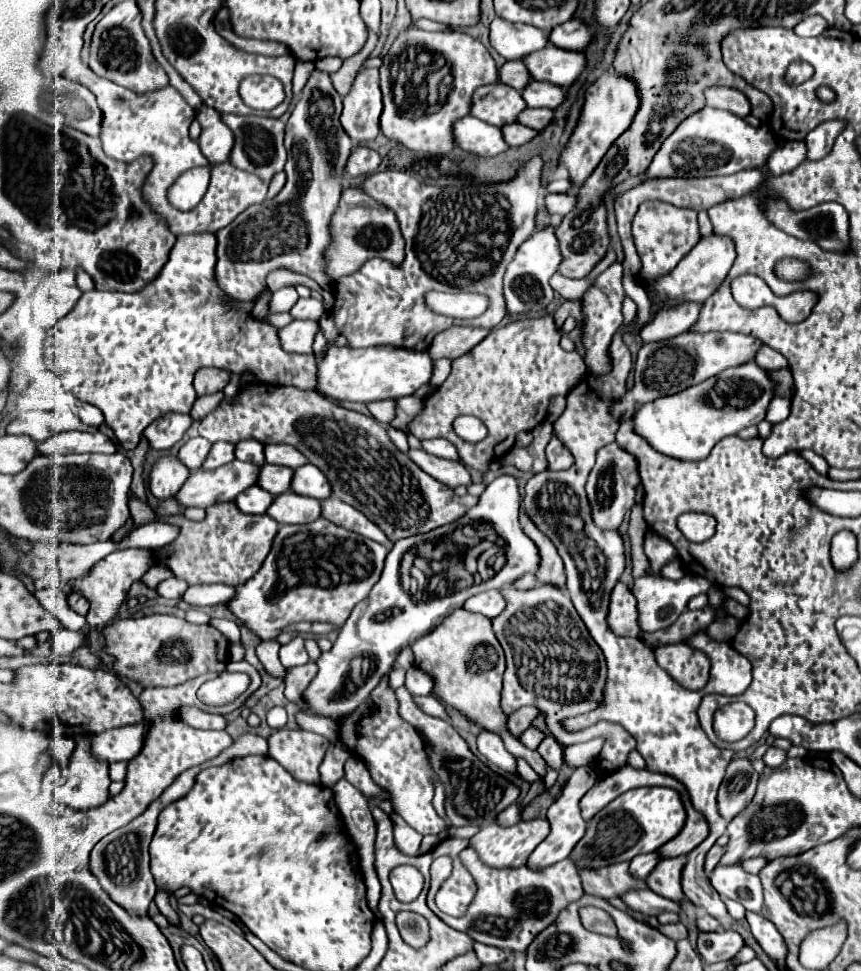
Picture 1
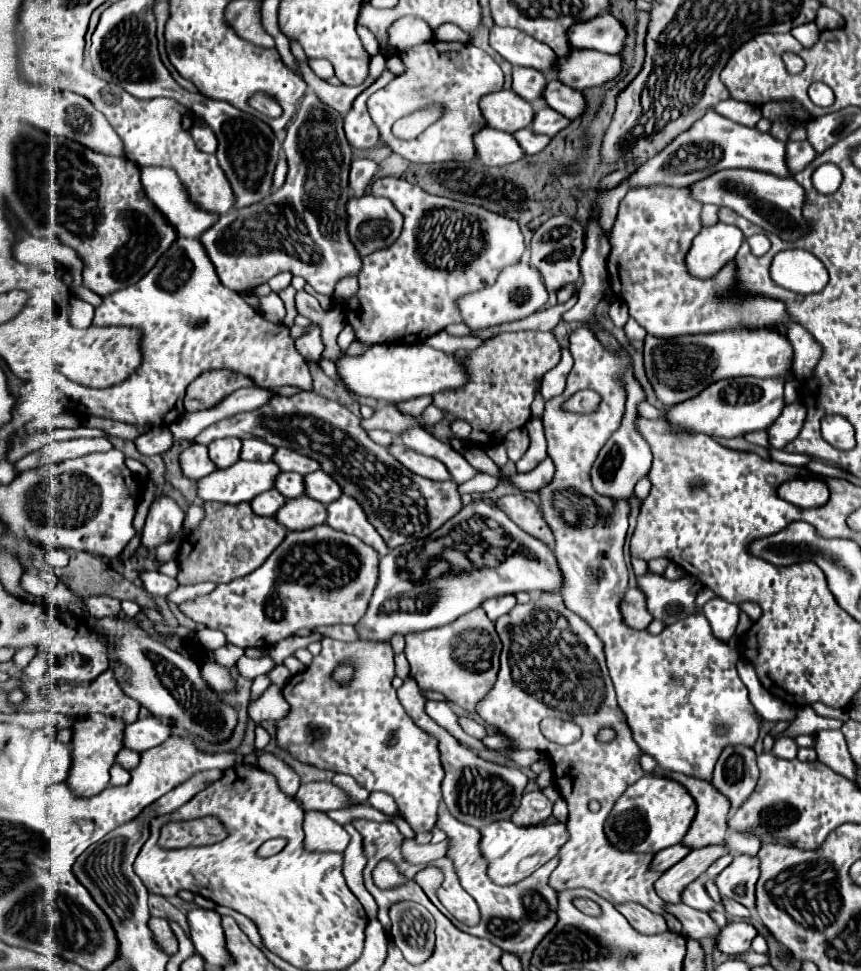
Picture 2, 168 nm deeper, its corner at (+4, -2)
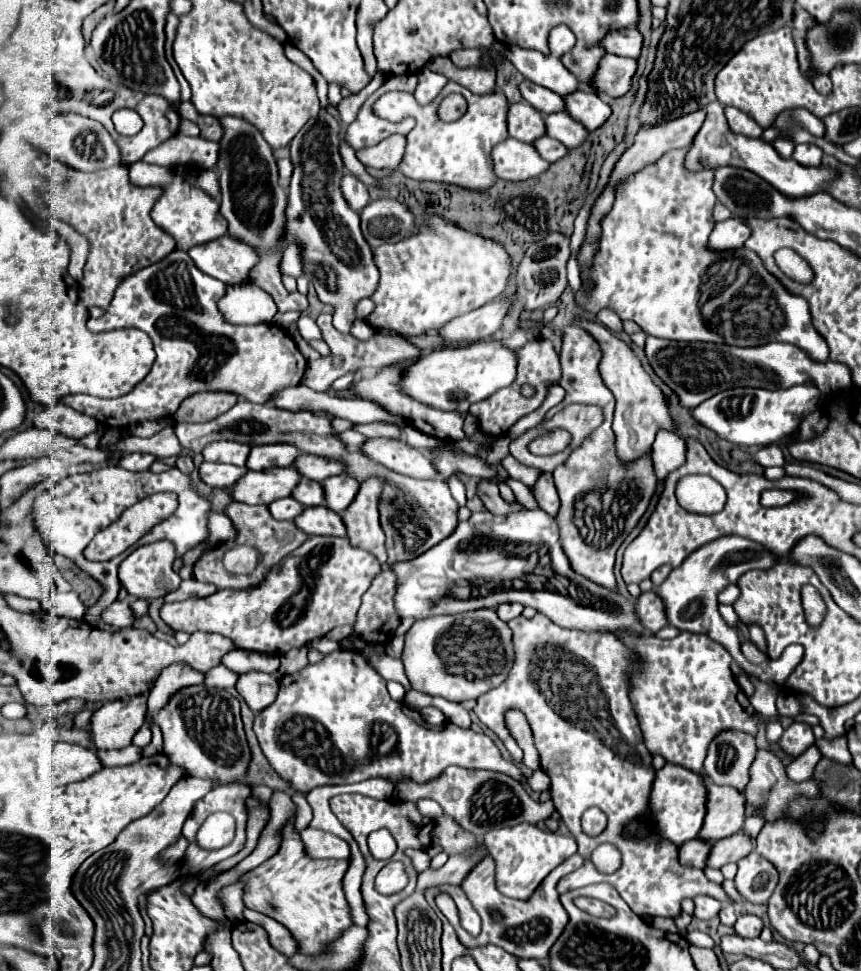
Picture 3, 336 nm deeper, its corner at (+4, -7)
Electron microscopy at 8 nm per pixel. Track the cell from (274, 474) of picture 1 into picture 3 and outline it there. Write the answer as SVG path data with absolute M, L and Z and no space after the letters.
M301 478L299 484L293 488L291 498L301 502L303 506L319 506L323 504L323 488L321 482L313 482L309 478Z

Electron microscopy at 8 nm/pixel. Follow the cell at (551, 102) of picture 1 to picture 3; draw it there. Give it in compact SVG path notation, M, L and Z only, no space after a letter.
M583 88L571 92L569 96L563 96L563 102L565 102L565 110L569 112L569 116L581 122L587 130L599 128L611 114L611 108L609 104L605 104L603 98Z

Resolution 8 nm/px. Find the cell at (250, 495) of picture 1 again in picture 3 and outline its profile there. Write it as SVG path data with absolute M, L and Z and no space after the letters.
M281 498L281 500L271 502L267 508L275 520L295 520L295 516L301 514L303 504L299 504L293 498Z

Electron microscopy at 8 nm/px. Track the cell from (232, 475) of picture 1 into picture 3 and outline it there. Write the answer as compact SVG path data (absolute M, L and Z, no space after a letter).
M293 466L267 468L261 472L247 470L229 488L229 496L233 502L243 502L243 504L271 504L273 500L289 496L299 478L301 476Z

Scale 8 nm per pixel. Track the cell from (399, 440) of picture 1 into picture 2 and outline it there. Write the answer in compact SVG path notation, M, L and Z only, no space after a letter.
M371 429L371 431L367 431L367 433L369 433L369 437L371 437L375 443L379 443L379 445L385 445L385 447L389 447L389 445L393 443L393 435L391 435L389 431Z

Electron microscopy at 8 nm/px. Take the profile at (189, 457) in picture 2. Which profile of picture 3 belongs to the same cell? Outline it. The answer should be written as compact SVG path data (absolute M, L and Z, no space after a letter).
M203 462L199 466L199 478L211 488L229 488L241 474L245 474L245 468L233 468L227 464L213 462Z

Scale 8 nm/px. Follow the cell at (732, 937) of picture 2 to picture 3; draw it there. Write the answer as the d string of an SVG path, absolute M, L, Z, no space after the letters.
M741 914L735 922L735 932L741 938L757 938L761 934L761 930L763 930L763 924L753 914Z

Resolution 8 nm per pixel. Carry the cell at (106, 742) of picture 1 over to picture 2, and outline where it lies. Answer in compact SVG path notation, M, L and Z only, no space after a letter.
M149 715L145 719L137 719L135 723L127 725L123 743L125 743L125 747L141 753L141 751L157 747L159 743L169 739L171 729L173 729L173 725L167 719L157 719L157 717Z

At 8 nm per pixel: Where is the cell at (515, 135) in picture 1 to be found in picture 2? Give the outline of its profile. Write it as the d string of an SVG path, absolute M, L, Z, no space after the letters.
M525 127L525 129L517 131L517 133L515 133L515 139L519 141L519 145L523 147L523 151L525 151L527 155L537 155L537 153L541 153L541 151L549 145L549 141L551 141L551 137L547 137L547 135L533 133L531 127Z

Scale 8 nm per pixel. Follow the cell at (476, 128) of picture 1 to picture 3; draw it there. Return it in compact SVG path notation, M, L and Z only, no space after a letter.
M507 138L491 150L493 170L503 180L529 180L549 168L547 160L535 152L531 144Z

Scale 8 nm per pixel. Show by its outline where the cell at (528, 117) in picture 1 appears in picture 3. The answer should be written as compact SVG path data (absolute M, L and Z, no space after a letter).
M553 112L545 116L545 134L563 142L567 148L577 148L589 132L567 112Z

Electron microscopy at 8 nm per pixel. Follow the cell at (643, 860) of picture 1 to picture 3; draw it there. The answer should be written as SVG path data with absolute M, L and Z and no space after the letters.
M689 840L679 848L679 862L691 868L705 868L705 860L709 854L709 844L703 840Z

